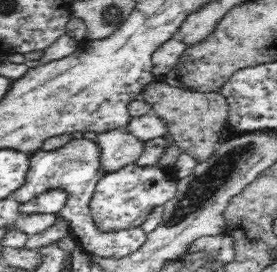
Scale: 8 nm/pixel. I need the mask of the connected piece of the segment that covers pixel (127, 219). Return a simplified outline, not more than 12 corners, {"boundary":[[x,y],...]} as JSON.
{"boundary":[[170,168],[105,173],[90,199],[105,233],[141,227],[174,200]]}

